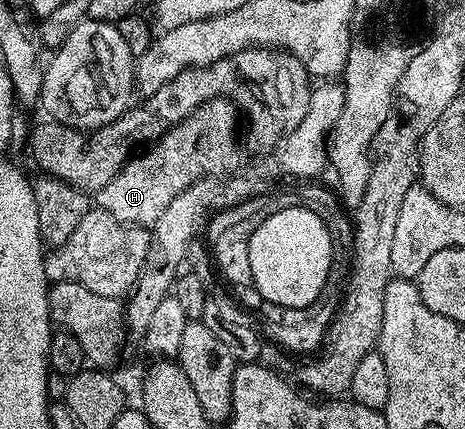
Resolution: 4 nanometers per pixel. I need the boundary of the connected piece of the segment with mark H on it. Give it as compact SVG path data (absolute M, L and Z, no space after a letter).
M223 96L204 103L183 122L173 123L149 147L147 154L131 157L122 171L103 190L97 191L97 209L108 212L127 227L153 228L172 200L192 184L206 180L206 170L226 170L226 150L230 150L230 142L240 142L238 114L239 107Z

